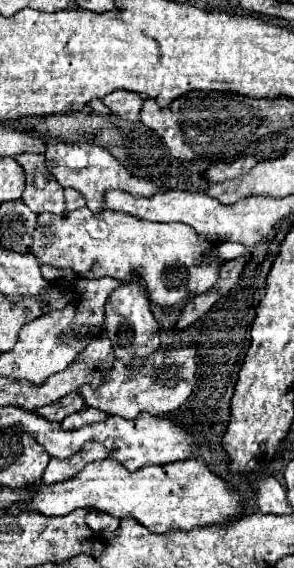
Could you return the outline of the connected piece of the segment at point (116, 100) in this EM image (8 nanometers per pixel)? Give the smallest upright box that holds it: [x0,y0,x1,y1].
[102,91,144,119]

